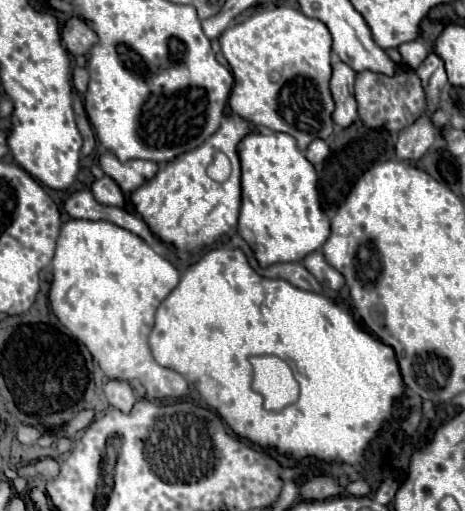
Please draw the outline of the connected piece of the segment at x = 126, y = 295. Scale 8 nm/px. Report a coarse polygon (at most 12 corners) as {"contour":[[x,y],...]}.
{"contour":[[71,218],[49,302],[109,378],[151,400],[155,310],[179,272],[137,234]]}

